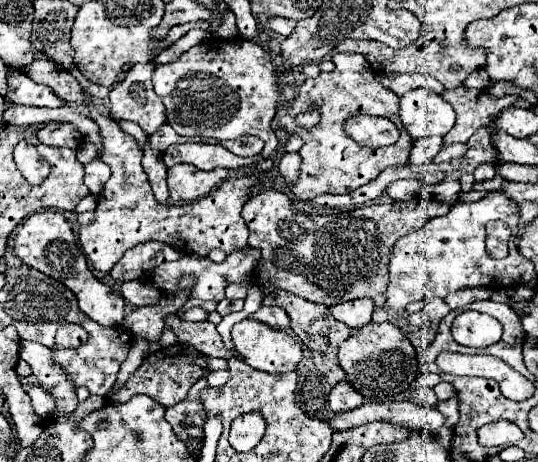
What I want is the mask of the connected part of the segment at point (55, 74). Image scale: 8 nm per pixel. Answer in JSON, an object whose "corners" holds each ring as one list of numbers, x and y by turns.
{"corners":[[33,60,25,70,23,70,33,82,41,82,49,86,61,100,71,100,71,102,83,102,81,96,81,84,65,72,65,68,59,68,51,60]]}

